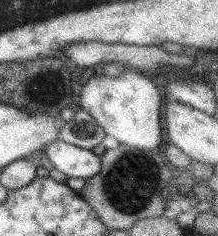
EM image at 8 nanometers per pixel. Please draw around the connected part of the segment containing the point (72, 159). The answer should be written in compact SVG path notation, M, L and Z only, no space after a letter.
M59 139L48 143L44 149L49 167L69 177L87 179L101 169L100 157L91 150L79 148Z

